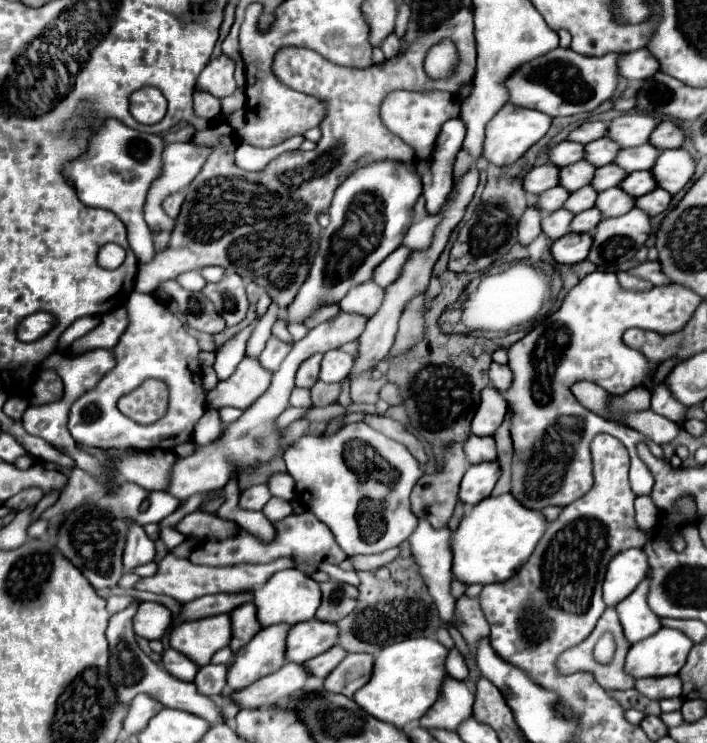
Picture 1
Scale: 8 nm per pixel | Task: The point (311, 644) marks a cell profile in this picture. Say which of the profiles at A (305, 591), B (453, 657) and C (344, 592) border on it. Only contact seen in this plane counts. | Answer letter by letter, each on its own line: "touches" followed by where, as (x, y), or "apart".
A: touches (302, 621)
B: apart
C: touches (324, 621)

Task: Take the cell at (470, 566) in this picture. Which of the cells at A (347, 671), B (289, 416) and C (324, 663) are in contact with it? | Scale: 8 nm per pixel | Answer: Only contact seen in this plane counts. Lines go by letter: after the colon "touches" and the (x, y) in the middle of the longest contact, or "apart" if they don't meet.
A: apart
B: apart
C: apart

